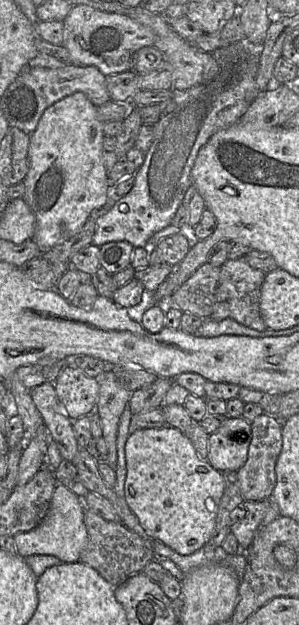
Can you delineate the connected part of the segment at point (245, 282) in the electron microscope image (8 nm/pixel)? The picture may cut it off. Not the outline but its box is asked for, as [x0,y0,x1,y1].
[211,257,267,331]

